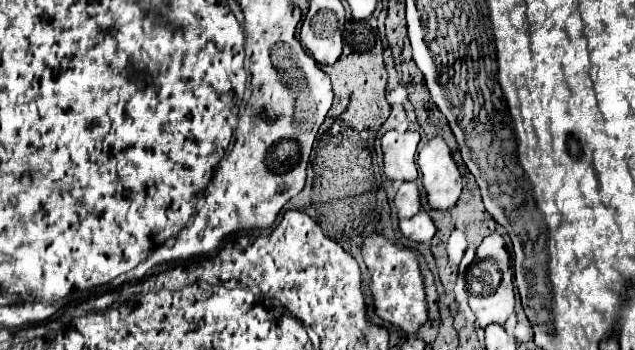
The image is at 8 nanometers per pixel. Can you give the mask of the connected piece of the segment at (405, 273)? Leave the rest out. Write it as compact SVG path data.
M373 235L365 241L363 259L371 273L371 293L377 315L407 333L417 333L419 325L427 321L427 305L423 291L423 277L419 273L417 253L411 249L399 249L383 235Z

